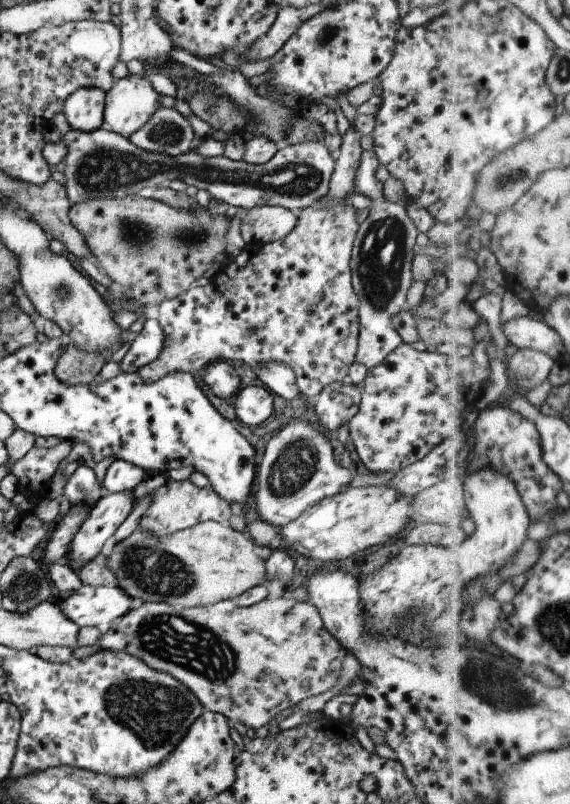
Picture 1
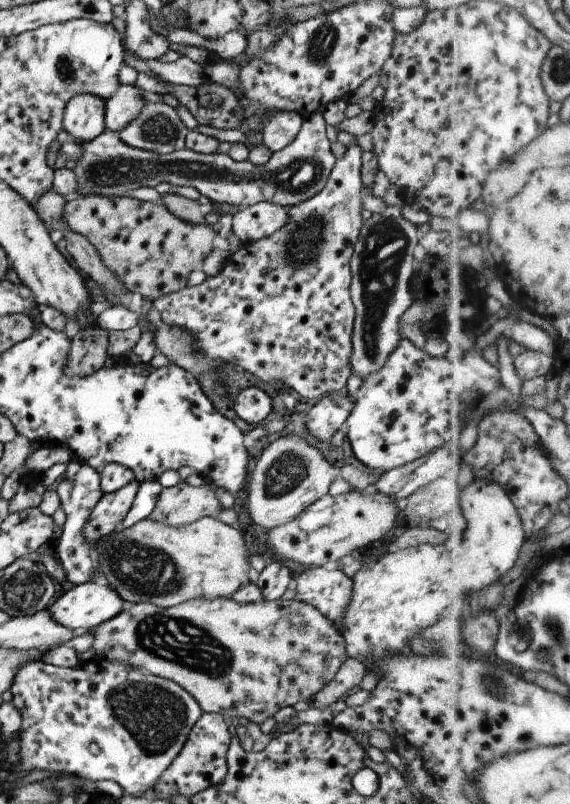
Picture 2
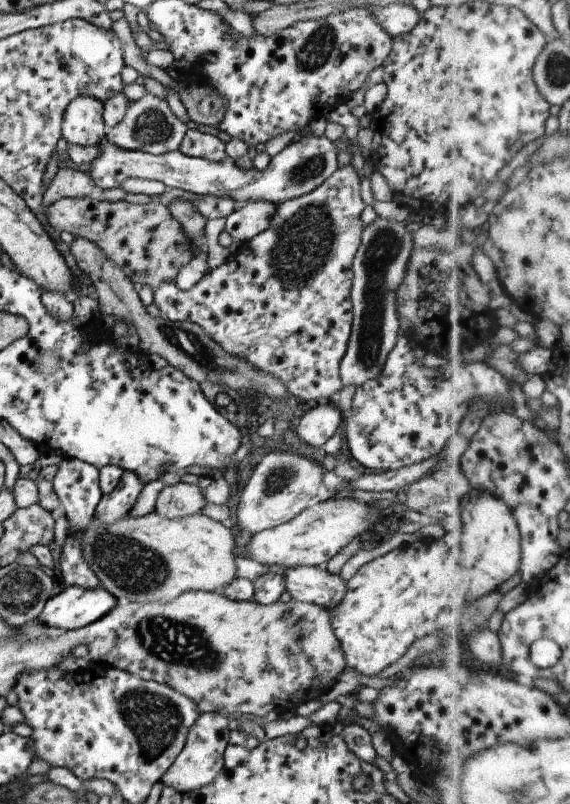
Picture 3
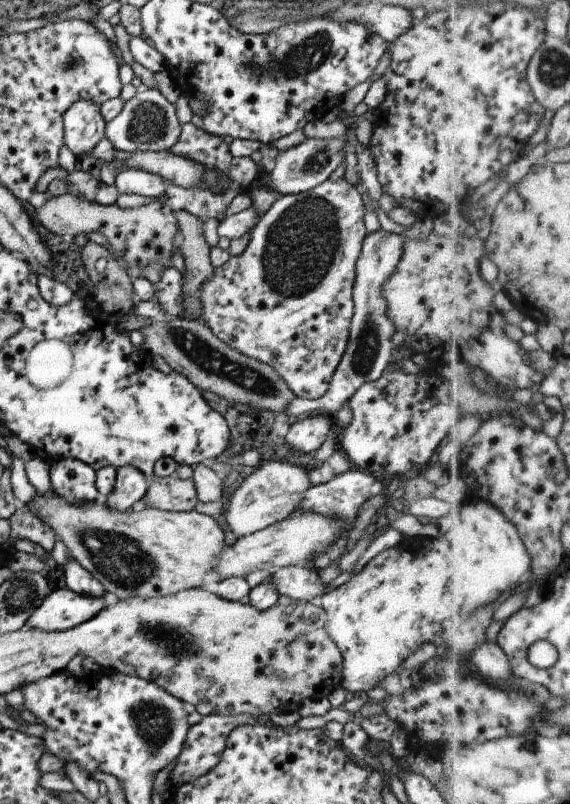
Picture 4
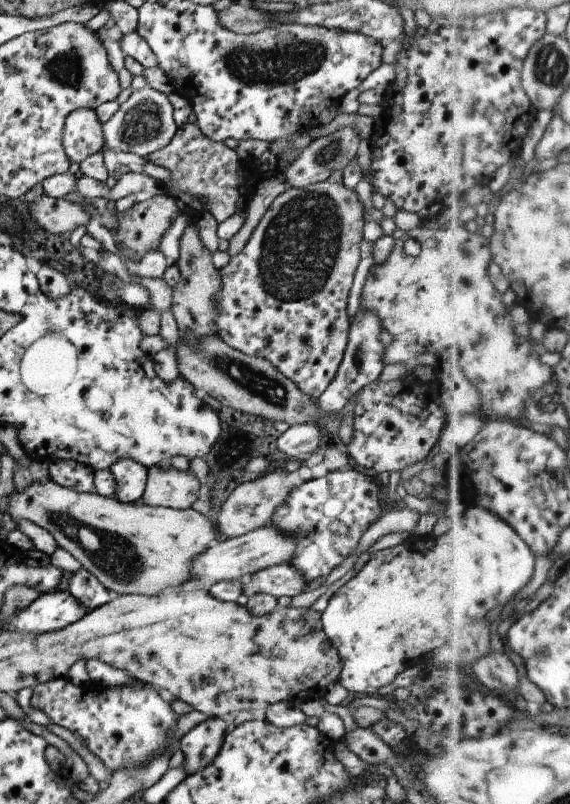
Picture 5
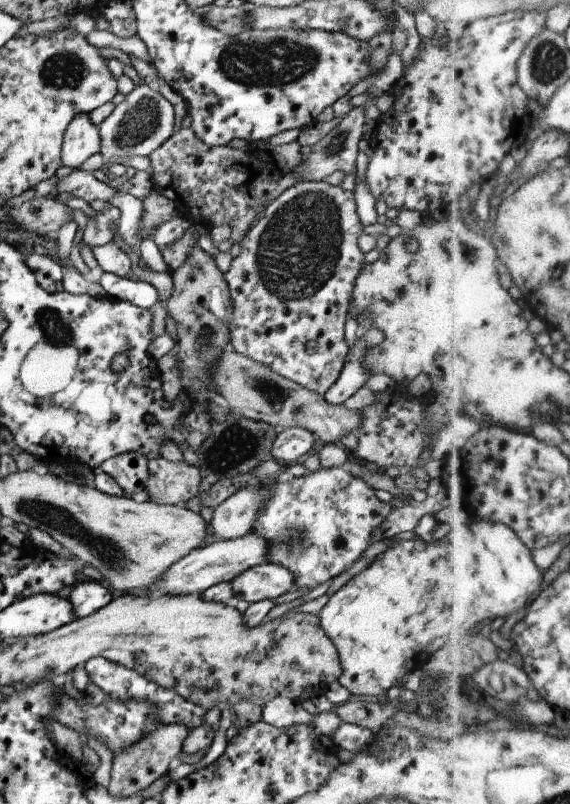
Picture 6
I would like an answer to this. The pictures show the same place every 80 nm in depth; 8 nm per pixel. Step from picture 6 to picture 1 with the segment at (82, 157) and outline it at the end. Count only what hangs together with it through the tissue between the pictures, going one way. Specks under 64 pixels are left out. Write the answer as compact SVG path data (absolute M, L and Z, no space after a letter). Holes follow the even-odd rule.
M99 87L75 89L63 101L62 113L71 129L89 132L98 129L102 123L104 96Z

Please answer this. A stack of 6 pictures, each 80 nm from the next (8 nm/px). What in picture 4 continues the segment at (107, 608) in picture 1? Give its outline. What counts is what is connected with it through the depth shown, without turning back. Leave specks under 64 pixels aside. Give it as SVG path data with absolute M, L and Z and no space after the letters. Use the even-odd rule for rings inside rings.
M64 587L45 595L25 625L45 632L64 631L87 622L104 606L103 597L77 594Z

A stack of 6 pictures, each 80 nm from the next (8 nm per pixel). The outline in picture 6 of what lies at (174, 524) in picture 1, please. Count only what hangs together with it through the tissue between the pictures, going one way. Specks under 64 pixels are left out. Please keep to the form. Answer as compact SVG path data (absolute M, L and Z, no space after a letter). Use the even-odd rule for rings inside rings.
M157 457L147 461L147 468L147 501L181 507L193 496L198 496L199 471L185 461L173 462Z

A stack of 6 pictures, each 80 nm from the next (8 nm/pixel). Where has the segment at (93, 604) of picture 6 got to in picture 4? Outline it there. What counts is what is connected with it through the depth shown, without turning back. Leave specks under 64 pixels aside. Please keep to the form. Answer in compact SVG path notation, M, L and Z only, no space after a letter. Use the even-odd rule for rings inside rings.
M67 557L67 562L61 567L66 588L82 595L103 597L104 588L90 575L73 557Z

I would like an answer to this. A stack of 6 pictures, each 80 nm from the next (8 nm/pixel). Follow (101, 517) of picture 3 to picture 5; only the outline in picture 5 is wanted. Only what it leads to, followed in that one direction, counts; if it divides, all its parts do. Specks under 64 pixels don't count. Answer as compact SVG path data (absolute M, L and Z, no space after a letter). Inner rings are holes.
M121 459L114 462L108 469L114 476L113 498L120 503L134 503L142 496L147 472L144 466L131 459Z

